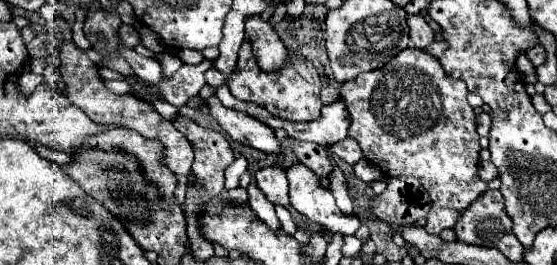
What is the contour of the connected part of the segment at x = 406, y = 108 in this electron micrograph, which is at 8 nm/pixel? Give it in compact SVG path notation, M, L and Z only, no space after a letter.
M412 47L400 51L400 55L390 59L384 67L358 75L356 79L344 83L340 89L340 99L344 99L352 119L348 137L358 141L364 157L374 163L386 177L412 175L426 187L432 199L432 209L426 215L426 231L434 235L454 227L462 211L488 191L488 183L478 175L482 147L478 141L480 135L476 133L476 113L474 107L468 105L466 95L468 89L462 79L452 79L452 75L442 71L434 55Z

